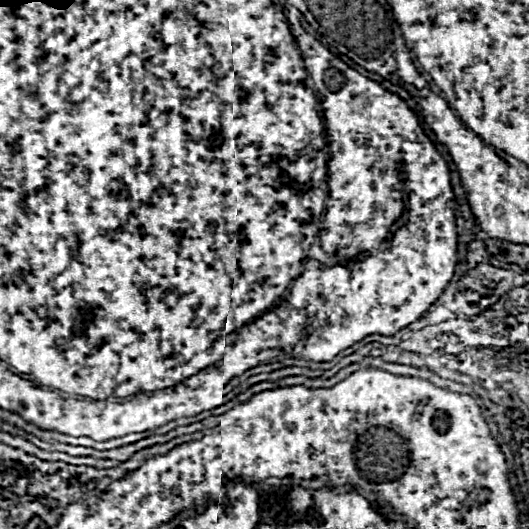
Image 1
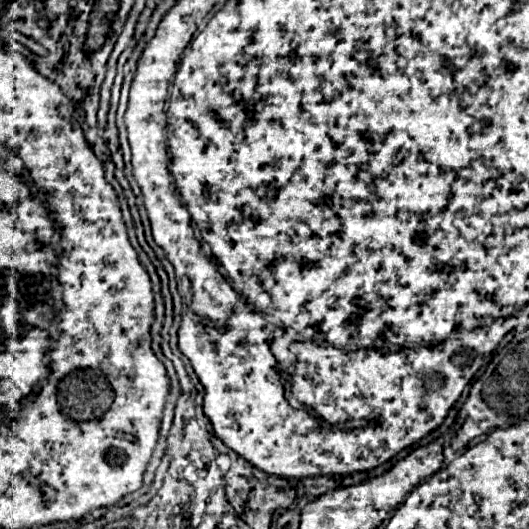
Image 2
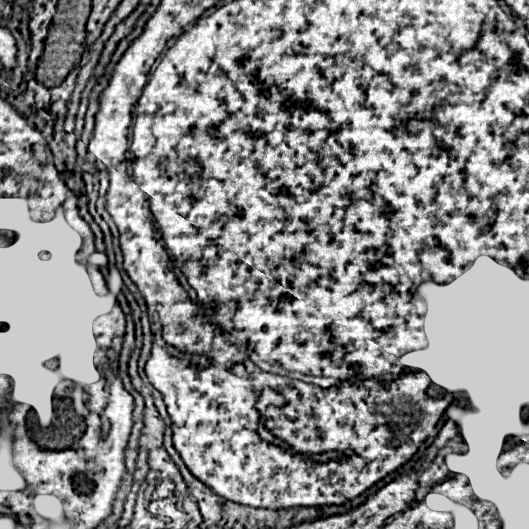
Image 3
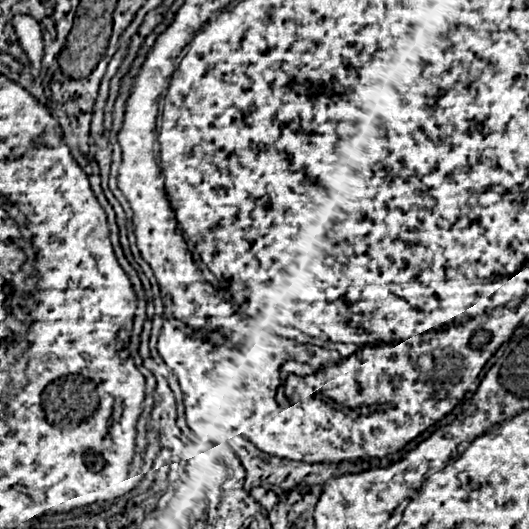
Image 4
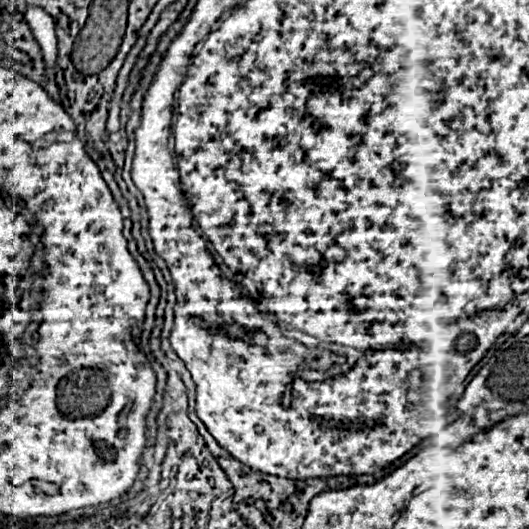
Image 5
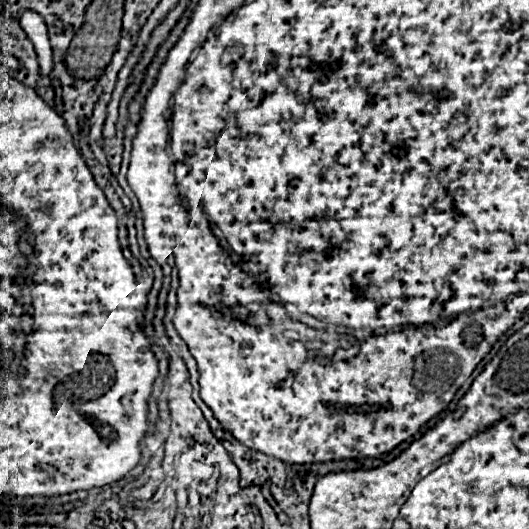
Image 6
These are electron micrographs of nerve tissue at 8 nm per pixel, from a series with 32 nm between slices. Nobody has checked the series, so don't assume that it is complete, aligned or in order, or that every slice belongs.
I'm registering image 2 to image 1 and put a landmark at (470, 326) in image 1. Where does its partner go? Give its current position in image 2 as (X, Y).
(211, 489)

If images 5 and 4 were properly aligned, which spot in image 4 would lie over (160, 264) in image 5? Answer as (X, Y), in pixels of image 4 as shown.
(147, 270)

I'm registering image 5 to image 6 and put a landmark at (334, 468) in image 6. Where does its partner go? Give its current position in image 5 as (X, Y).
(329, 484)

